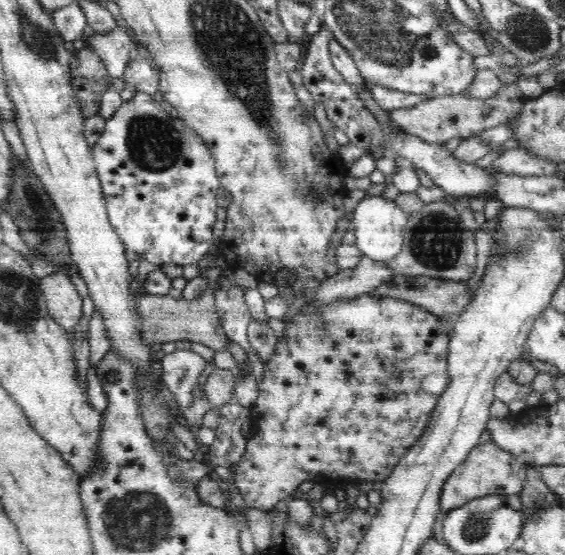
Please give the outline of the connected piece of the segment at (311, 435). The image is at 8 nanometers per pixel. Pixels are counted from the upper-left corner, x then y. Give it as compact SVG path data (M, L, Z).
M361 295L351 301L338 301L332 305L322 306L318 312L303 314L300 311L287 323L284 338L277 340L275 354L272 354L270 360L264 364L258 398L250 411L254 437L247 439L245 452L234 476L236 488L250 509L268 510L270 507L285 503L299 490L302 482L312 481L314 484L332 488L339 484L360 483L367 480L380 486L392 474L397 462L400 462L404 454L412 448L413 443L424 434L432 411L449 383L447 373L449 337L440 327L440 318L418 305L409 304L406 300Z

